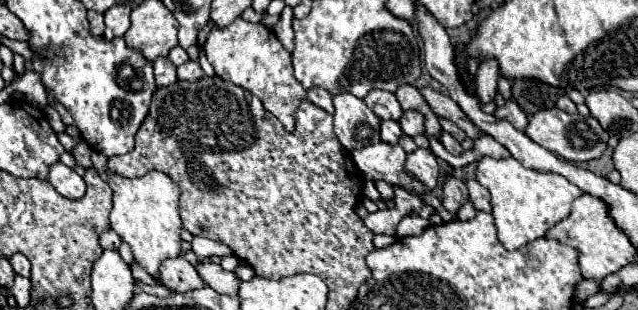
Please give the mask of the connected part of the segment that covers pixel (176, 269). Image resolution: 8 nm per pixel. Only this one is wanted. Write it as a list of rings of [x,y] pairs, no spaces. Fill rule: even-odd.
[[[182,255],[174,257],[174,259],[166,259],[166,265],[160,267],[158,281],[162,281],[166,287],[170,287],[178,293],[186,293],[186,291],[204,287],[204,281],[198,275],[198,271],[194,269],[194,265],[190,265]]]

